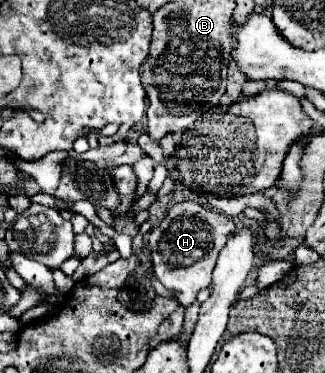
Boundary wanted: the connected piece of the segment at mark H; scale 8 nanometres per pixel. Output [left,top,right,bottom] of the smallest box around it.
[149,201,237,305]

